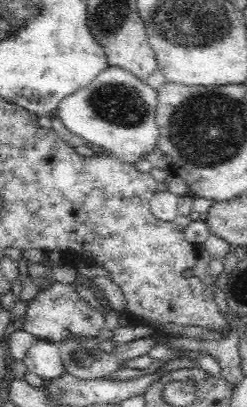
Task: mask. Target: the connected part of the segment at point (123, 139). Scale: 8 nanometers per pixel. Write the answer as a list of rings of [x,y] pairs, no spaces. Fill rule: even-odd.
[[[109,66],[90,81],[89,85],[64,97],[57,105],[56,115],[65,129],[73,135],[83,138],[92,147],[97,147],[106,154],[114,155],[121,163],[134,166],[137,161],[145,159],[156,148],[160,135],[156,124],[157,99],[158,90],[153,89],[146,81],[139,80],[135,74],[123,68]]]

